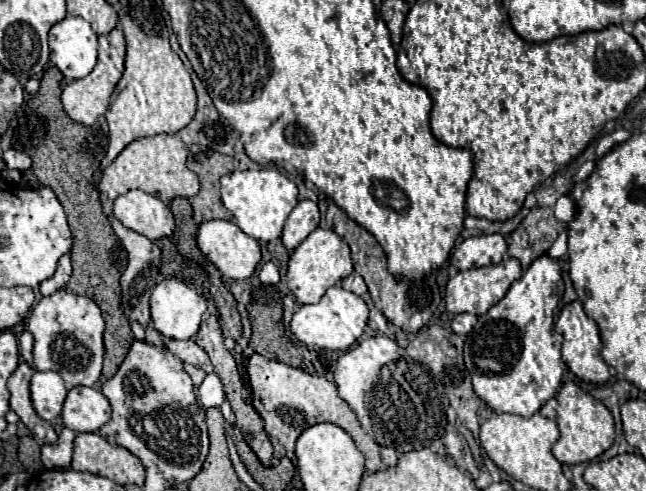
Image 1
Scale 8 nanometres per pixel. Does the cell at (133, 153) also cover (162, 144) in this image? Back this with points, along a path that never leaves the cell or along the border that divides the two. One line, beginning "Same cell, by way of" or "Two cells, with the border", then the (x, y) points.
Same cell, by way of (147, 148)

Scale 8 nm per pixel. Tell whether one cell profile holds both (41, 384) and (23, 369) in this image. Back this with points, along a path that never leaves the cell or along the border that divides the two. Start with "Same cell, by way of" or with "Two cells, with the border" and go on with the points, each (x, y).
Two cells, with the border (35, 373), (30, 382), (34, 410), (40, 418), (54, 423)

